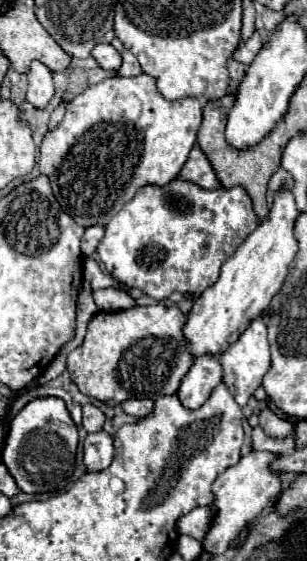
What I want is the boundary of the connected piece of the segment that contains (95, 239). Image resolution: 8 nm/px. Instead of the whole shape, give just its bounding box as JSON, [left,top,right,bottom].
[81,225,103,255]

